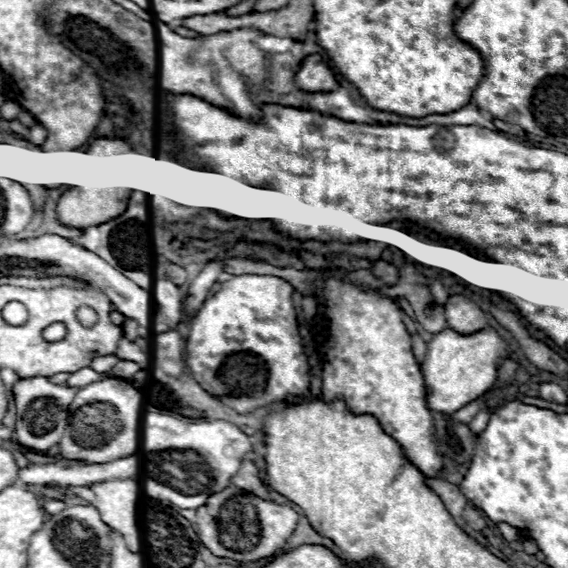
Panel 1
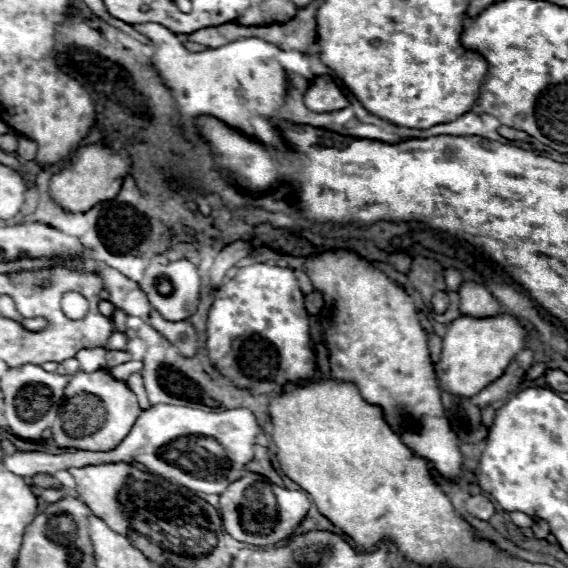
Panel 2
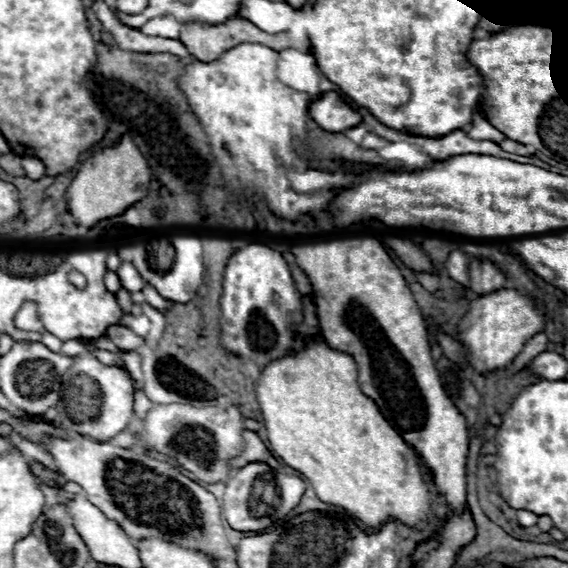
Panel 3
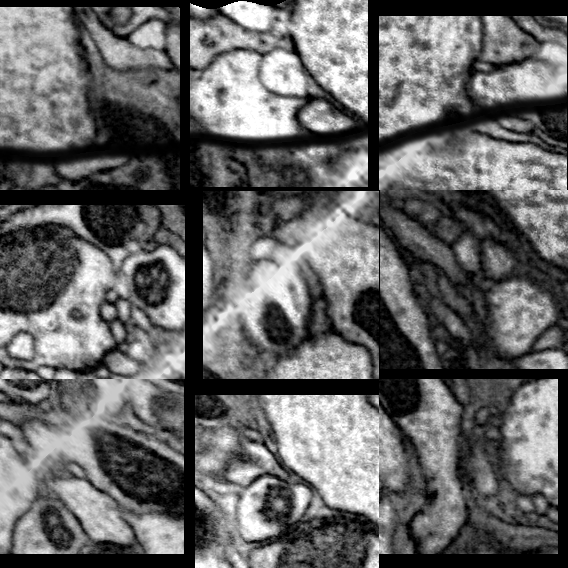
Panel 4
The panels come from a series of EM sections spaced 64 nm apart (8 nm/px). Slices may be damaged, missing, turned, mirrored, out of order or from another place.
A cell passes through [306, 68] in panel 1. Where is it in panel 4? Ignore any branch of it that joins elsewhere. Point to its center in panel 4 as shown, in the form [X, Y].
[319, 117]

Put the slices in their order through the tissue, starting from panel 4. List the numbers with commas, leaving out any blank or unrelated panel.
4, 3, 2, 1

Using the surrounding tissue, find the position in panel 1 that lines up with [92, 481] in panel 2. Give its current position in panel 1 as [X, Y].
[105, 491]

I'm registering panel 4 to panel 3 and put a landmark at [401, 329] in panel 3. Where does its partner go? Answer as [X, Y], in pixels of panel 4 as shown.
[407, 318]

